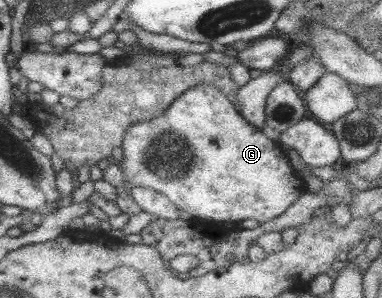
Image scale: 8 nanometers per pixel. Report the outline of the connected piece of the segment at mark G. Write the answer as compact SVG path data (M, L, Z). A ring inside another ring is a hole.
M213 84L192 87L163 115L132 126L124 148L126 158L120 165L125 173L124 187L158 189L194 219L205 219L217 226L245 219L268 222L284 214L306 192L304 180L289 163L281 143L267 138L262 128L253 125L236 103Z

